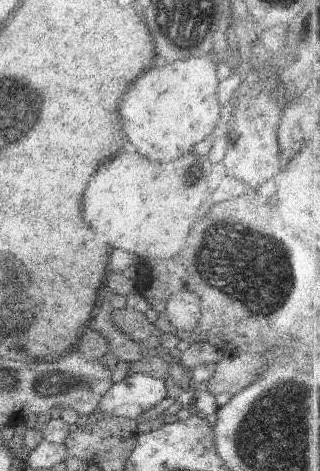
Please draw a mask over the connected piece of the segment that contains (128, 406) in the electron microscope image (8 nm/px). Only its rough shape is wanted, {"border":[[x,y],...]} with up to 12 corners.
{"border":[[143,373],[108,388],[103,416],[137,420],[167,396]]}

